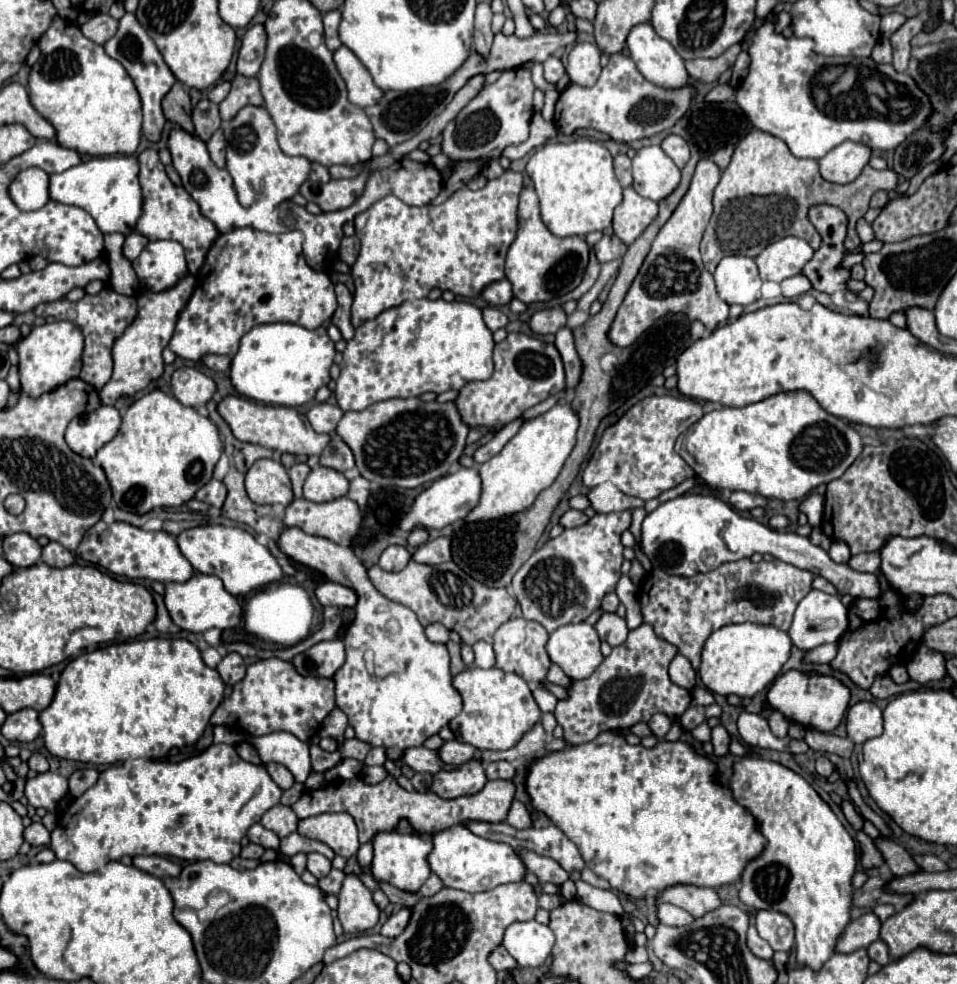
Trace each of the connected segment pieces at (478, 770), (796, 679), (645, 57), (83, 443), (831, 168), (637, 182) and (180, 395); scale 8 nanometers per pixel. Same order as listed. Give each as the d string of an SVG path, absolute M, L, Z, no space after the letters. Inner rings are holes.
M471 758L455 770L437 772L431 790L441 798L459 798L479 792L485 786L485 782L485 768L477 758Z
M787 670L785 674L773 680L767 692L767 704L773 710L779 710L793 724L799 724L803 728L815 728L819 732L833 732L841 724L849 708L849 700L851 700L851 690L839 678L815 670L811 672Z
M651 24L635 26L627 36L627 48L639 72L655 86L667 90L689 86L691 80L685 70L683 58L667 40L655 34Z
M99 406L89 414L73 418L67 426L65 440L79 456L93 458L103 444L115 438L119 424L121 416L113 406Z
M843 142L819 160L819 170L823 180L827 182L849 184L861 174L869 158L871 150L867 146L857 142Z
M661 146L641 148L633 158L633 190L649 200L665 200L681 180L681 170Z
M183 366L173 372L171 388L173 388L173 396L183 406L207 404L217 390L213 378L205 376L197 368L189 368L189 366Z

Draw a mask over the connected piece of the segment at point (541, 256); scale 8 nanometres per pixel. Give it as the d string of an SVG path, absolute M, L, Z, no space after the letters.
M525 186L519 196L519 230L517 238L507 252L505 274L513 286L513 296L525 304L549 302L579 286L583 280L589 258L589 246L581 236L559 238L553 236L539 216L537 194L531 186Z

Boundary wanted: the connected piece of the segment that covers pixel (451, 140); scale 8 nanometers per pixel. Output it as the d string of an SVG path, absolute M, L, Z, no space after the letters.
M525 68L505 70L495 84L485 86L443 130L441 152L453 162L461 160L495 160L507 146L527 140L529 120L533 114L533 82Z

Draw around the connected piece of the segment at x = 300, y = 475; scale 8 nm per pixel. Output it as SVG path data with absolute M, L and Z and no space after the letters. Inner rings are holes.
M299 462L299 464L293 464L293 466L289 468L289 478L291 478L291 484L293 484L293 496L295 496L295 498L301 498L301 496L303 496L301 486L303 486L309 470L311 470L311 468L309 468L307 464L301 464L301 462Z

